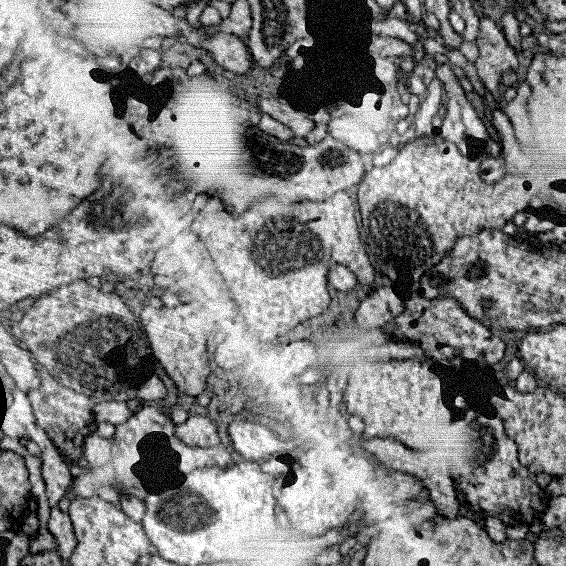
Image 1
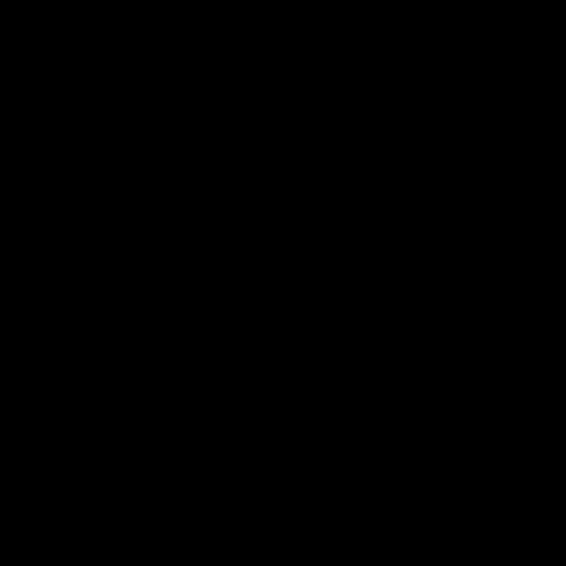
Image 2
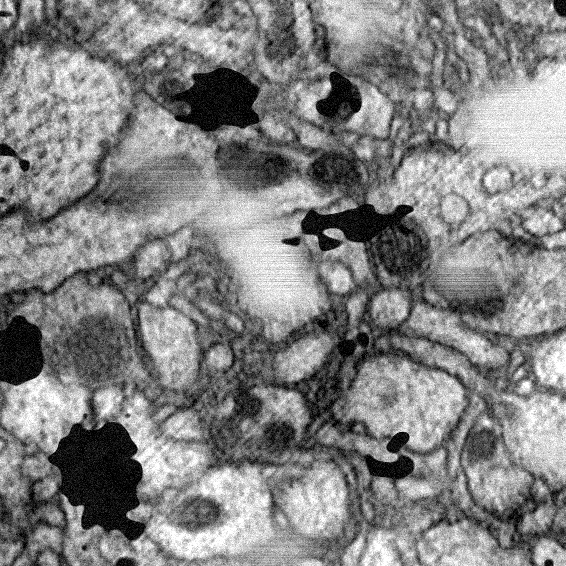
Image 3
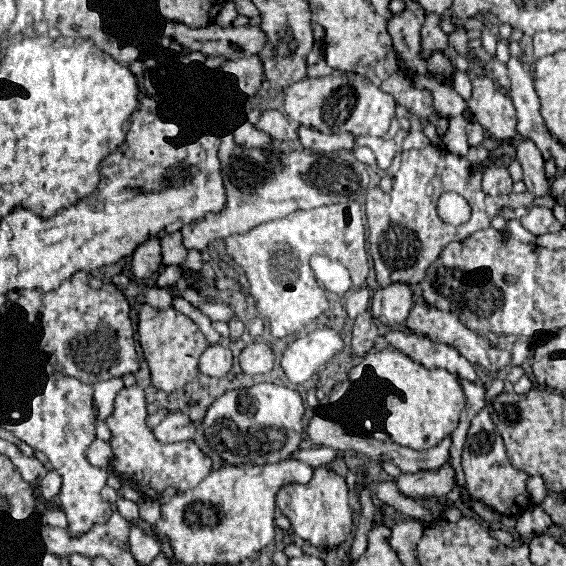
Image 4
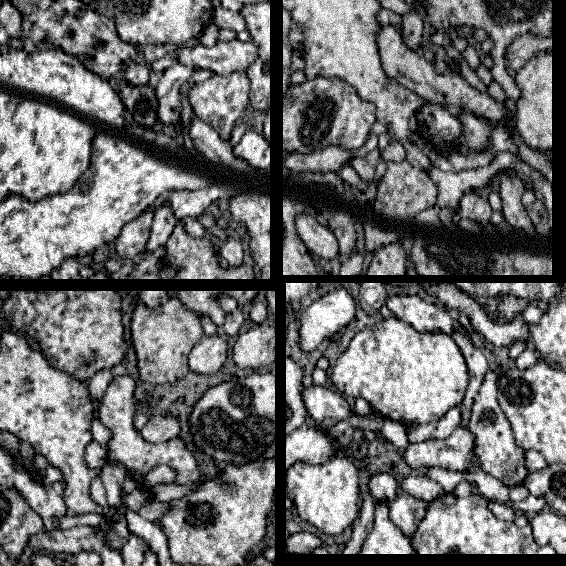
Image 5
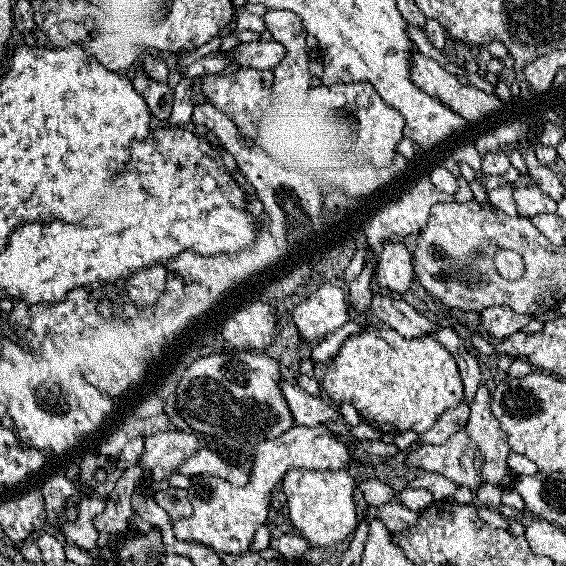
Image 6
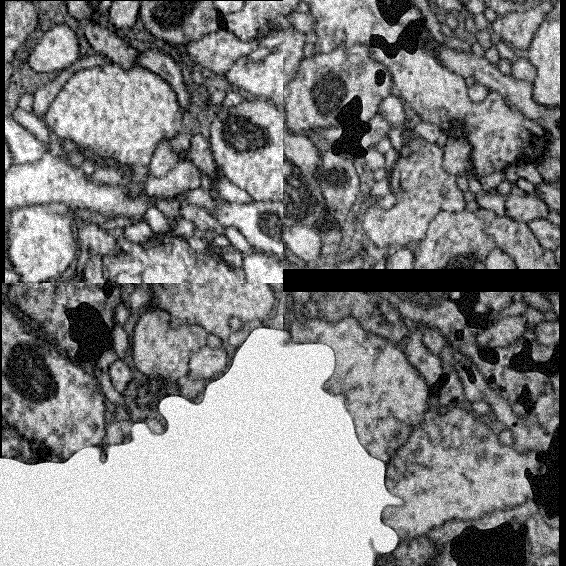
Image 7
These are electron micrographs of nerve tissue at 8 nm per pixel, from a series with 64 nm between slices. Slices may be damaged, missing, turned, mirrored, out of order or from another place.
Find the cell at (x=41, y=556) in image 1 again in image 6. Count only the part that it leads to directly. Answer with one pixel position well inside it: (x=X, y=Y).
(x=54, y=558)

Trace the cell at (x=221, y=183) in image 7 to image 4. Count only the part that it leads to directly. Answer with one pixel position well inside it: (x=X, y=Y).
(x=536, y=488)

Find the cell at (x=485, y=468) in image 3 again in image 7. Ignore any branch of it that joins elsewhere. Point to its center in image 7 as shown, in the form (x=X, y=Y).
(x=200, y=153)

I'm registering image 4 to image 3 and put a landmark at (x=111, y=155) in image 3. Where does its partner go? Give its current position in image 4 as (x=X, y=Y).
(x=111, y=155)

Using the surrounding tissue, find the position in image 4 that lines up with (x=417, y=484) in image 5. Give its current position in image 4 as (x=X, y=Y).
(x=412, y=508)

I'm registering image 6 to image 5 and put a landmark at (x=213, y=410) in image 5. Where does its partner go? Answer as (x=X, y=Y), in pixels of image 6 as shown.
(x=208, y=383)

